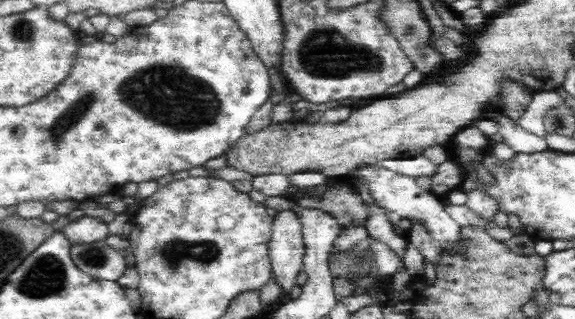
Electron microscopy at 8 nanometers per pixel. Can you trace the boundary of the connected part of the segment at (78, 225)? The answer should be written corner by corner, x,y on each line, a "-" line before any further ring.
74,214
62,231
72,244
105,241
110,235
108,223
96,217

